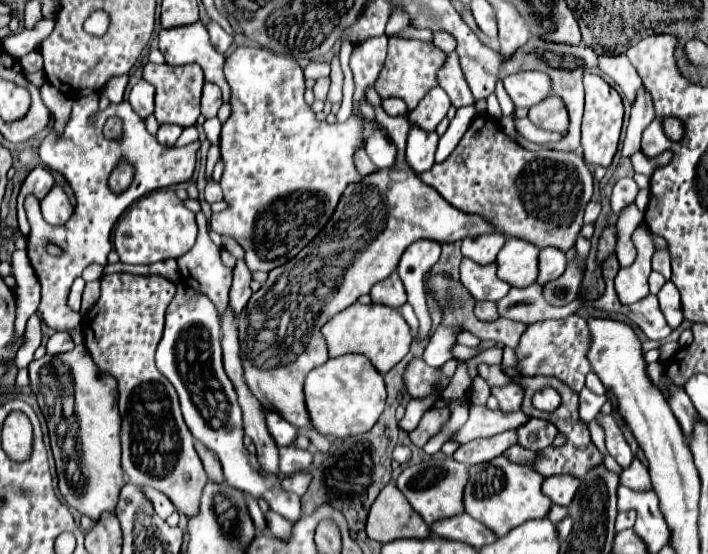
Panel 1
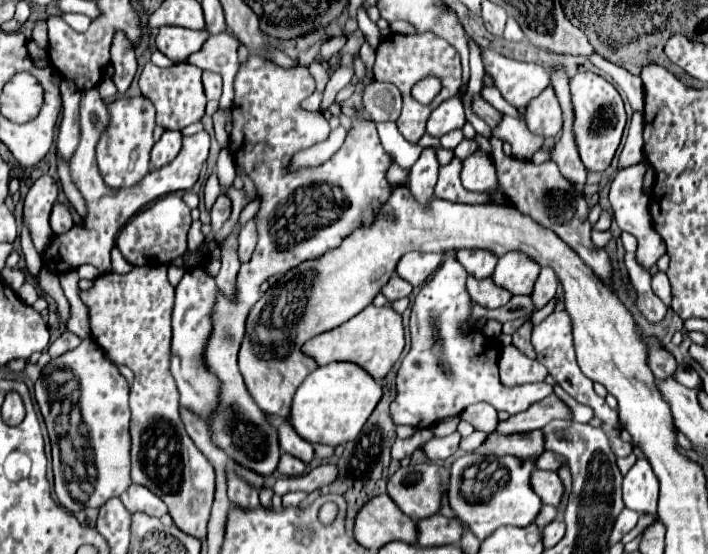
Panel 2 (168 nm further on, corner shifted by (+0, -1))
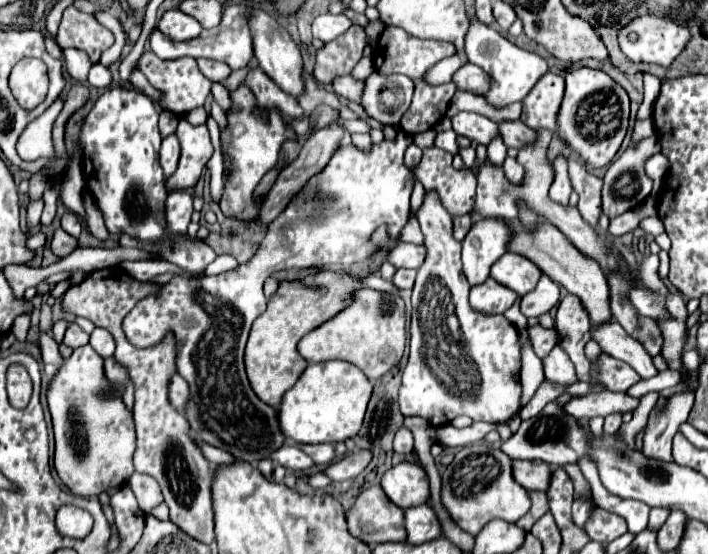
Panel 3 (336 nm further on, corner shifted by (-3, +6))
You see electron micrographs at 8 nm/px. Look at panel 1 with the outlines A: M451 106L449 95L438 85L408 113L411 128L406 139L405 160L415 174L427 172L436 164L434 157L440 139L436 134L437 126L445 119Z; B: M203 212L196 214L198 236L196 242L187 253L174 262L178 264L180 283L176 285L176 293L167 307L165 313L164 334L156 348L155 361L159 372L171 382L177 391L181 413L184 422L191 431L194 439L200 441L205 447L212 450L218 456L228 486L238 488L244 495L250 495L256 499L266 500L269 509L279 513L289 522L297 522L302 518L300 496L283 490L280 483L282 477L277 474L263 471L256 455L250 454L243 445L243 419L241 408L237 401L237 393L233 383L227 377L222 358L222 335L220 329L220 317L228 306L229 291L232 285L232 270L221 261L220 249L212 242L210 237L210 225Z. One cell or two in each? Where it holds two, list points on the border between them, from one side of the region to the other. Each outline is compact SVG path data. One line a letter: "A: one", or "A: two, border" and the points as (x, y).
A: two, border (411, 126), (414, 124), (426, 131), (435, 132)
B: two, border (180, 283), (185, 283), (205, 294), (214, 304), (220, 316)

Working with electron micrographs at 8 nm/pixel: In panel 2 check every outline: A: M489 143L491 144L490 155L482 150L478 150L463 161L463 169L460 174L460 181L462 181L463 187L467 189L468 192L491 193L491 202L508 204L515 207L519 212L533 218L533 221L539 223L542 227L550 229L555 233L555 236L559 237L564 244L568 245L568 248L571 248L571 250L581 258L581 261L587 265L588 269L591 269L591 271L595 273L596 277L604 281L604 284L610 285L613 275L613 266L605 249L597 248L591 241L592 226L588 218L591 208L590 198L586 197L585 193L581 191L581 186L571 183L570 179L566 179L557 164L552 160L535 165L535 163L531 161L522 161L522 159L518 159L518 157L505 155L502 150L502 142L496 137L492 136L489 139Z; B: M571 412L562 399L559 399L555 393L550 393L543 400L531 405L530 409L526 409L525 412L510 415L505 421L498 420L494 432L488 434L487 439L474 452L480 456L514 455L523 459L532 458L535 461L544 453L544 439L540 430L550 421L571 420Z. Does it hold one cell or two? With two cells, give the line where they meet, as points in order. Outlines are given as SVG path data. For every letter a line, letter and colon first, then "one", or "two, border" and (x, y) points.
A: two, border (491, 155), (497, 187), (508, 203)
B: two, border (539, 430), (533, 429), (510, 434), (493, 433)

